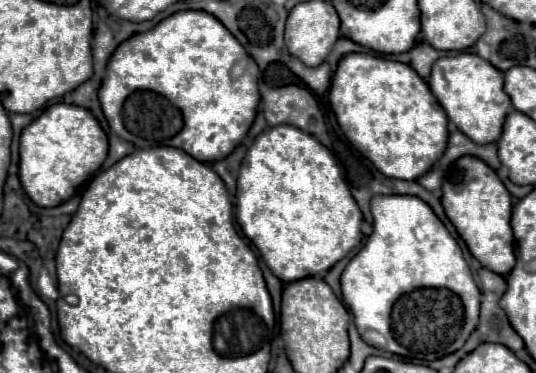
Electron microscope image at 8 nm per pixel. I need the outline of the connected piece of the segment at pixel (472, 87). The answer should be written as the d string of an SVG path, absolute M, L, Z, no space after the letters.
M470 52L438 58L428 78L428 86L440 102L440 106L446 110L448 120L454 122L458 130L462 130L470 140L478 144L496 142L502 134L504 118L512 108L510 96L504 92L502 84L502 72L490 66L490 62Z

